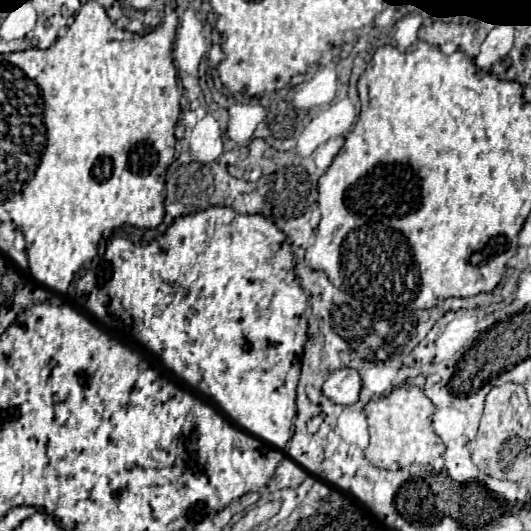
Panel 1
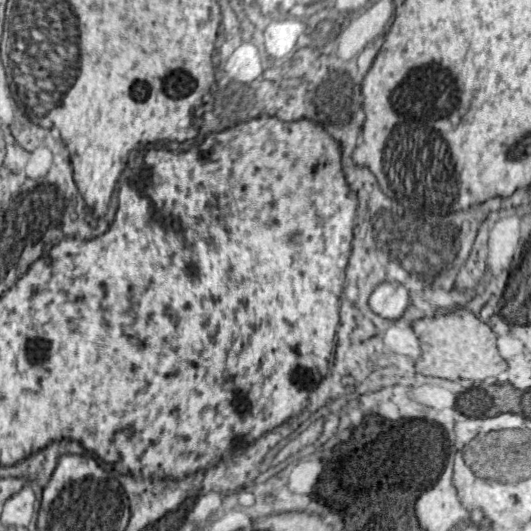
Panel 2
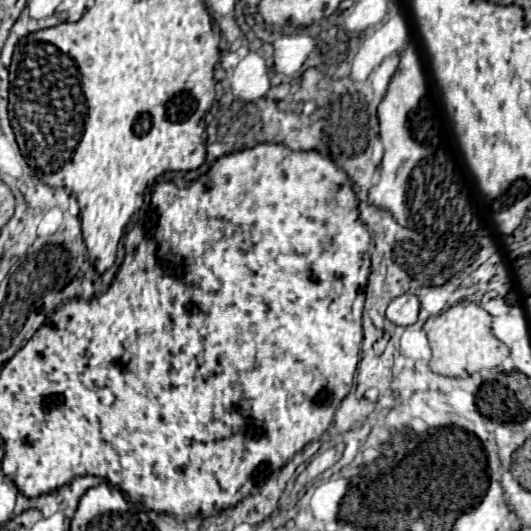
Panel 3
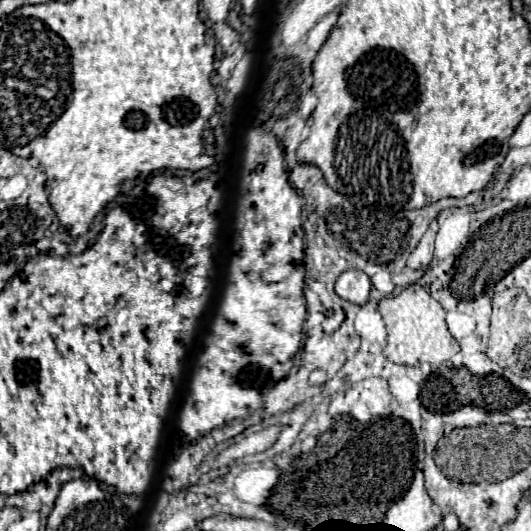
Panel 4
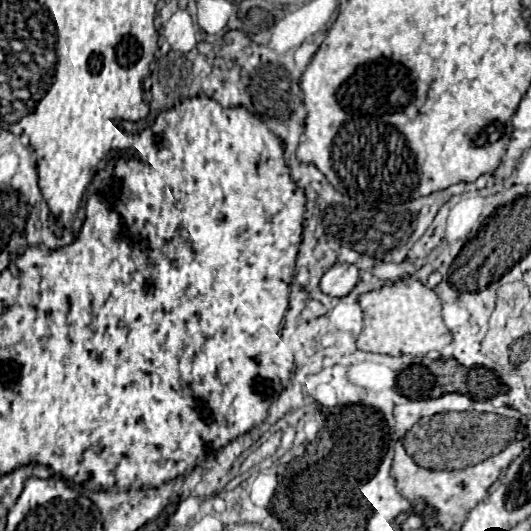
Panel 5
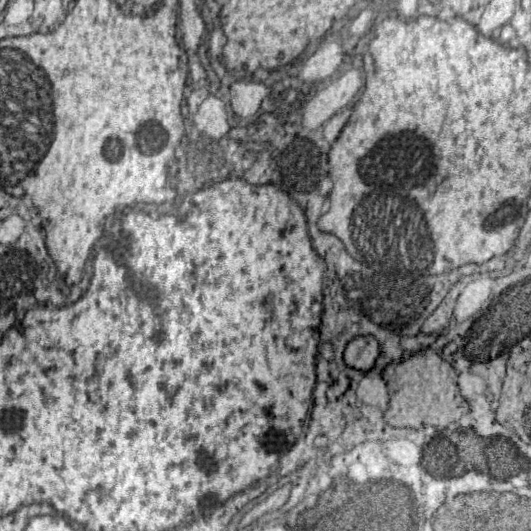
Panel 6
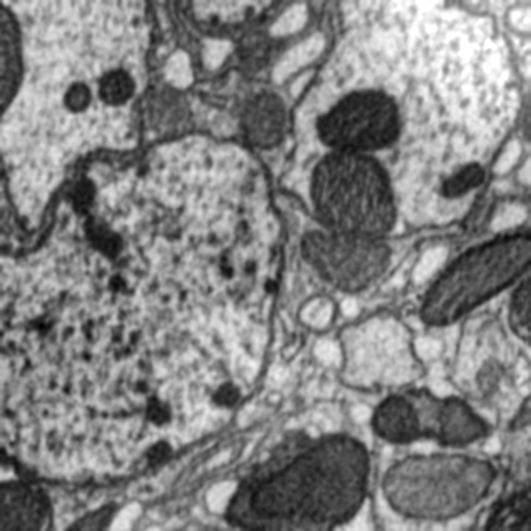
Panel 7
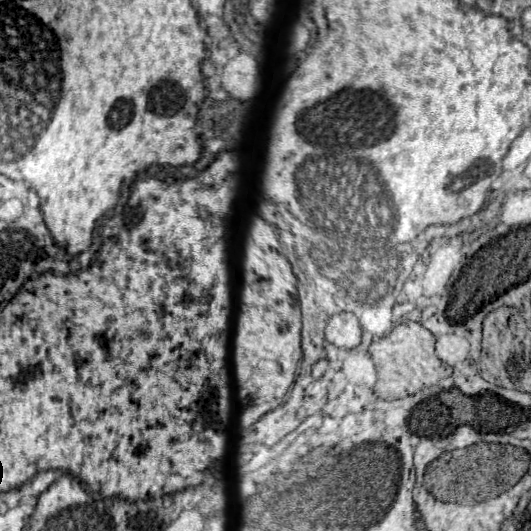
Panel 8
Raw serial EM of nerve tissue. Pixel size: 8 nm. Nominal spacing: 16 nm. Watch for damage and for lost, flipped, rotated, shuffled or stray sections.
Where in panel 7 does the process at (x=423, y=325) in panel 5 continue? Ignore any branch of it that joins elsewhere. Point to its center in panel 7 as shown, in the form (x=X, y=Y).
(x=379, y=352)

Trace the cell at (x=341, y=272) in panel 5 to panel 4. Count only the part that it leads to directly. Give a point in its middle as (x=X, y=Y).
(x=354, y=286)

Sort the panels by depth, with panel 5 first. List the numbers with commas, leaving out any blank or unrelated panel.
5, 2, 6, 4, 7, 3, 1, 8

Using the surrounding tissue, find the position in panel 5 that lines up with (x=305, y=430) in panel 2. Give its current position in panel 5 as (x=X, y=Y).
(x=265, y=442)

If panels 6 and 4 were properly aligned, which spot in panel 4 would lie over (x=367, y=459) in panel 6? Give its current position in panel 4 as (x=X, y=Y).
(x=368, y=396)

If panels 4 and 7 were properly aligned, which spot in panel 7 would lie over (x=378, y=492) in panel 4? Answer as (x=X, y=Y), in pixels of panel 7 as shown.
(x=323, y=510)

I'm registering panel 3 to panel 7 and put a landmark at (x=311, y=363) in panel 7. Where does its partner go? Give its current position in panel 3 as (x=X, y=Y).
(x=400, y=355)

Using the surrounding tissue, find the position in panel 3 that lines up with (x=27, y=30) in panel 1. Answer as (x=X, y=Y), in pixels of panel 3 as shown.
(x=56, y=6)

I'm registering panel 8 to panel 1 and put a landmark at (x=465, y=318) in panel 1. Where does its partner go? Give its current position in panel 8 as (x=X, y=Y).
(x=449, y=246)

